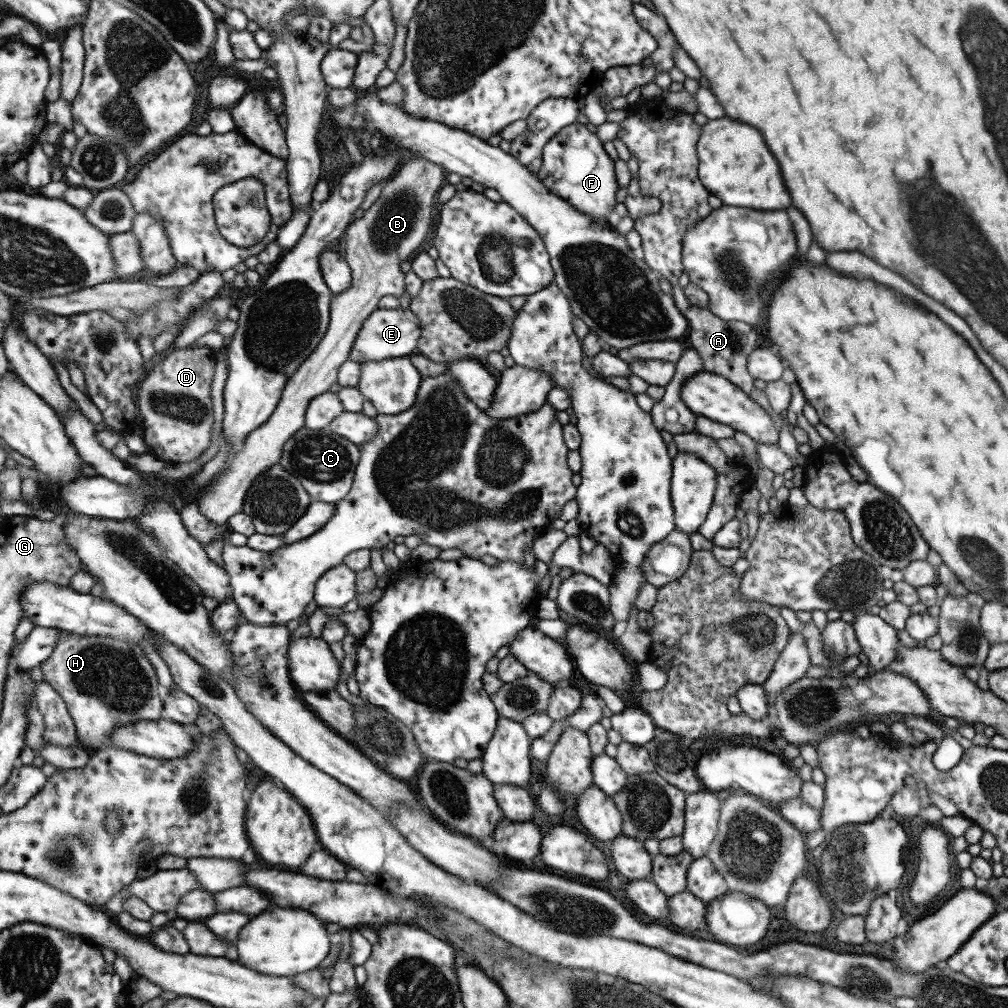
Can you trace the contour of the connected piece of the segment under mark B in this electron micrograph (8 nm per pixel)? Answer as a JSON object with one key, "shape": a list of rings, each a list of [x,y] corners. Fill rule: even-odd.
{"shape":[[[412,156],[394,171],[389,180],[381,183],[379,196],[364,210],[363,216],[352,220],[344,230],[343,258],[350,270],[350,285],[332,296],[329,303],[329,322],[322,339],[312,350],[312,354],[288,377],[279,402],[269,418],[244,438],[226,473],[217,476],[215,485],[209,487],[209,491],[201,496],[196,505],[197,512],[207,518],[207,522],[221,528],[217,539],[203,547],[207,558],[219,567],[223,565],[221,550],[229,533],[227,520],[241,512],[245,491],[253,478],[278,463],[285,441],[304,426],[304,412],[308,402],[327,392],[331,384],[336,382],[337,370],[348,359],[355,335],[367,316],[378,308],[382,296],[389,295],[398,299],[403,294],[404,273],[399,269],[399,263],[409,261],[420,250],[421,242],[431,230],[433,198],[435,192],[446,183],[446,173],[438,164]]]}

